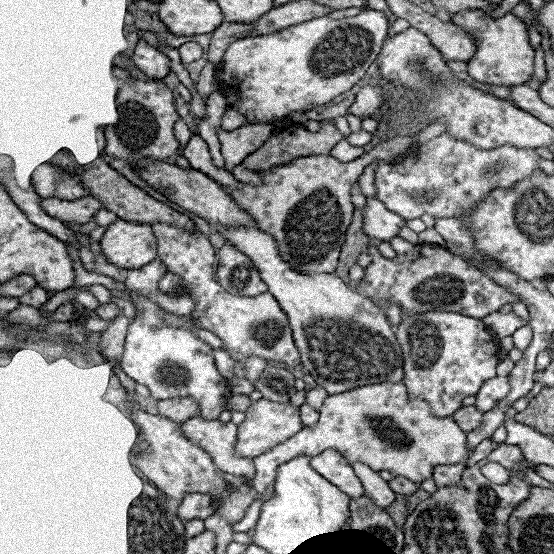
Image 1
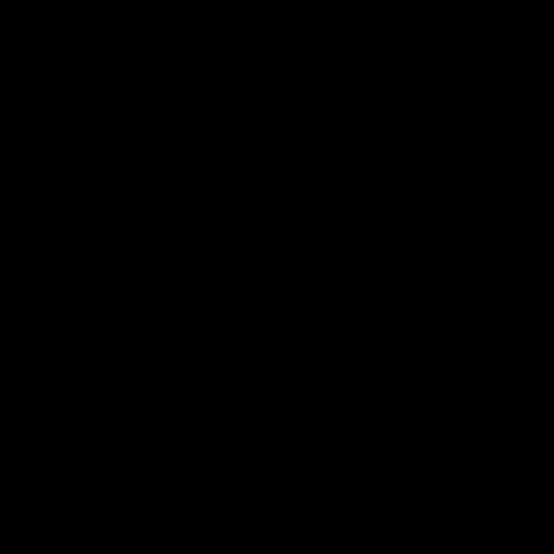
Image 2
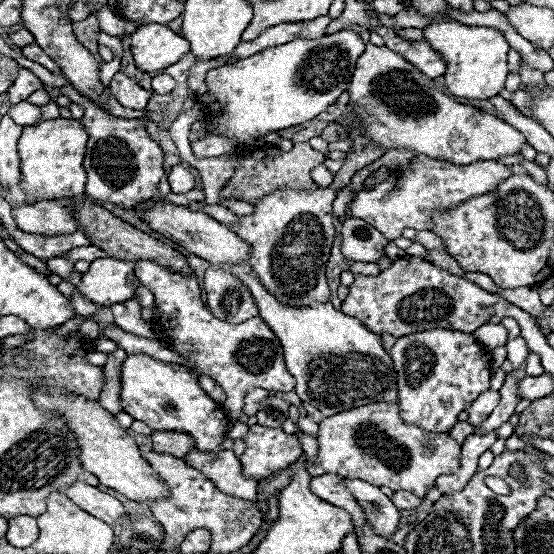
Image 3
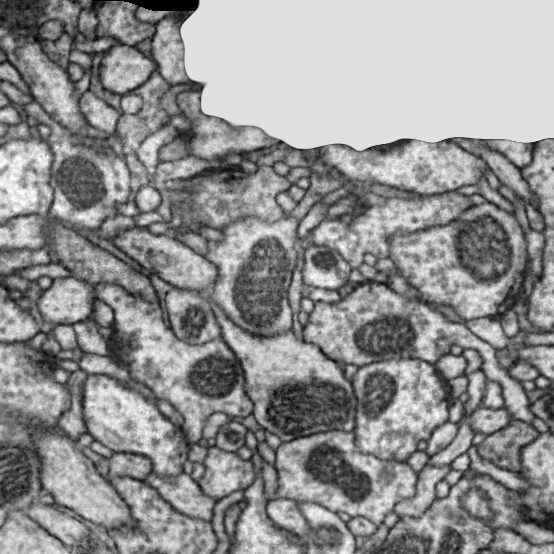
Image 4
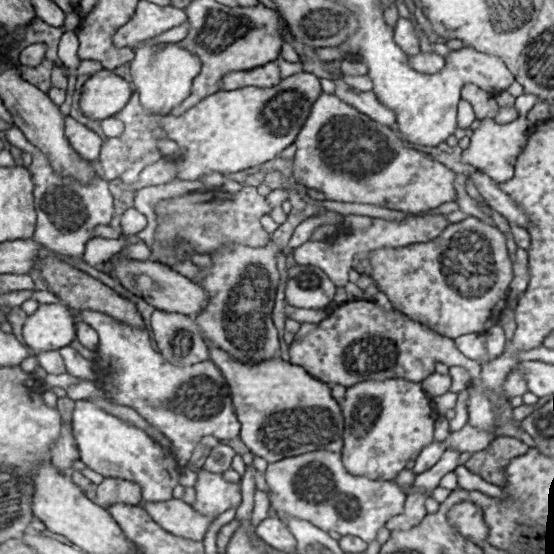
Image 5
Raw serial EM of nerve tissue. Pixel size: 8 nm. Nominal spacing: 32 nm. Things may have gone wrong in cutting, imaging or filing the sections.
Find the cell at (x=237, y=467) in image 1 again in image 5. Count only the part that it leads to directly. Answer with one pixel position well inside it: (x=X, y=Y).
(x=176, y=517)

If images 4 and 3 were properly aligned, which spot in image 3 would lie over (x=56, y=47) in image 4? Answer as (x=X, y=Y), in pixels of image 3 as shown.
(x=86, y=29)

